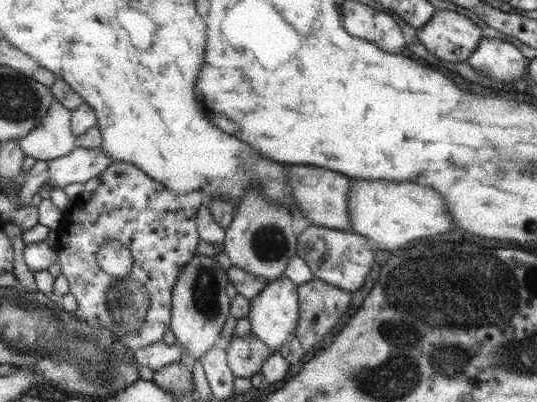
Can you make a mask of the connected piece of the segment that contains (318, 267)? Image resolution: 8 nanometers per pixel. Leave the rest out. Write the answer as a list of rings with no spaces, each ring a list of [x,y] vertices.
[[[310,224],[300,236],[297,256],[307,263],[315,278],[347,292],[355,292],[365,282],[365,276],[373,264],[373,250],[367,244],[367,237],[352,230],[325,228]]]

